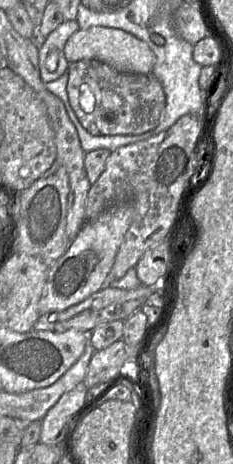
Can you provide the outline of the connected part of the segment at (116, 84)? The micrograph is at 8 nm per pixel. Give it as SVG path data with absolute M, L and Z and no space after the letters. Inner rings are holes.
M96 59L69 64L67 94L82 126L94 136L141 135L153 130L162 116L166 96L152 74L119 72Z

